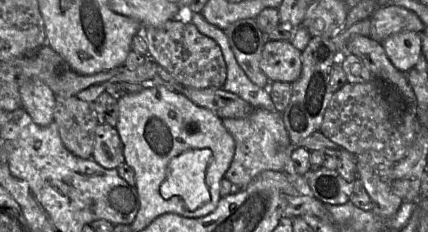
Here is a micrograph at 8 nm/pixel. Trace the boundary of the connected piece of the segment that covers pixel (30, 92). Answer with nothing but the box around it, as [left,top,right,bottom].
[19,79,55,126]

